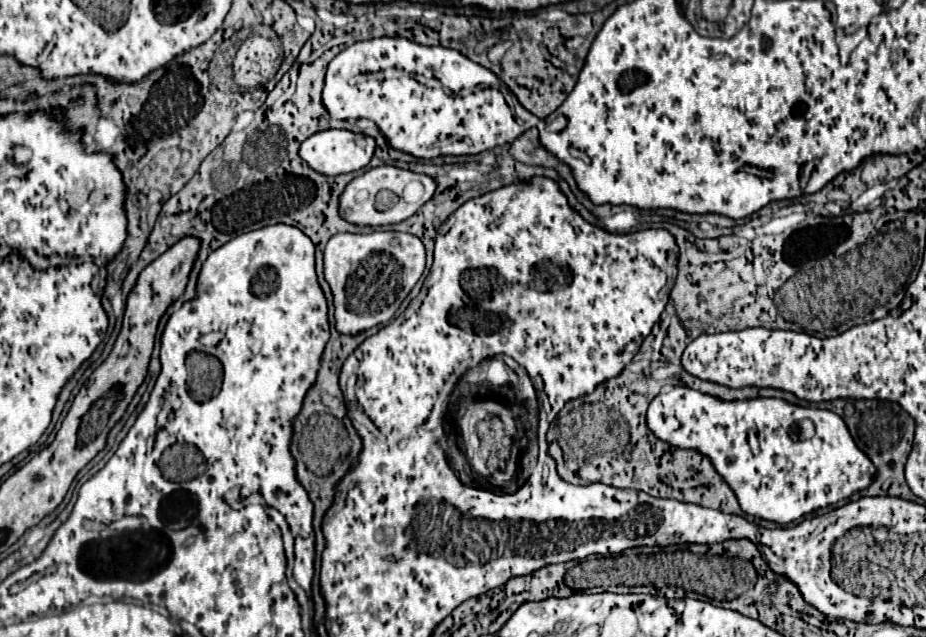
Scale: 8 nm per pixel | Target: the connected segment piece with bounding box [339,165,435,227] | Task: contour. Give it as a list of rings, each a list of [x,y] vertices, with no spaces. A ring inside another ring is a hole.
[[[383,165],[383,167],[369,169],[369,171],[365,171],[363,175],[355,177],[355,179],[343,189],[343,193],[341,193],[341,197],[339,197],[339,215],[341,215],[345,221],[349,221],[349,223],[353,223],[353,225],[359,225],[359,227],[365,227],[365,225],[369,225],[369,227],[393,225],[393,223],[399,223],[399,221],[405,221],[407,217],[411,217],[423,203],[427,203],[427,201],[433,197],[433,193],[435,193],[435,181],[433,181],[431,177],[419,175],[419,173],[411,173],[411,171],[403,171],[403,169],[397,169],[397,167],[387,167],[387,165]],[[413,181],[417,181],[417,183],[423,185],[423,193],[421,193],[419,199],[407,201],[407,199],[403,197],[403,193],[405,193],[405,187],[407,187],[409,183],[413,183]],[[381,189],[391,189],[391,191],[399,197],[399,203],[397,203],[395,207],[391,207],[391,211],[383,211],[383,213],[381,213],[381,211],[373,209],[373,199],[375,199],[375,195],[377,195]]]

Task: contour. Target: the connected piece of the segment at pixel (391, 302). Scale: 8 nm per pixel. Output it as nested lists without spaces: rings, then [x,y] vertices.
[[[375,231],[367,235],[339,233],[325,247],[323,273],[333,293],[335,329],[341,335],[357,335],[387,323],[425,269],[425,249],[409,233]]]

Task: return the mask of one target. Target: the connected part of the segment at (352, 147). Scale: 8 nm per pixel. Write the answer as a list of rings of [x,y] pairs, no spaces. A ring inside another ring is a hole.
[[[327,129],[327,131],[319,131],[315,135],[311,135],[309,139],[305,139],[299,147],[299,157],[317,173],[327,175],[327,177],[335,177],[341,173],[351,173],[351,171],[359,171],[363,169],[375,151],[375,141],[367,135],[361,133],[353,133],[353,131],[341,131],[341,129]]]

